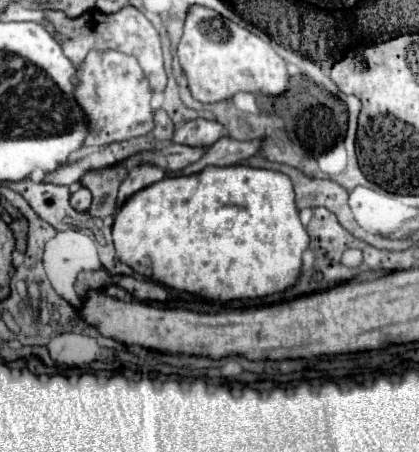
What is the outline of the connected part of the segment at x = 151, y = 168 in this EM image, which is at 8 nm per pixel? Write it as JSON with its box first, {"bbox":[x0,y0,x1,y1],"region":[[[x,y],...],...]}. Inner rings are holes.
{"bbox":[118,163,166,205],"region":[[[140,163],[140,165],[132,165],[128,169],[128,175],[120,187],[120,193],[118,193],[118,205],[124,203],[124,199],[128,199],[132,193],[160,181],[162,177],[166,175],[166,169],[164,167],[158,167],[158,165],[152,165],[152,163]]]}

